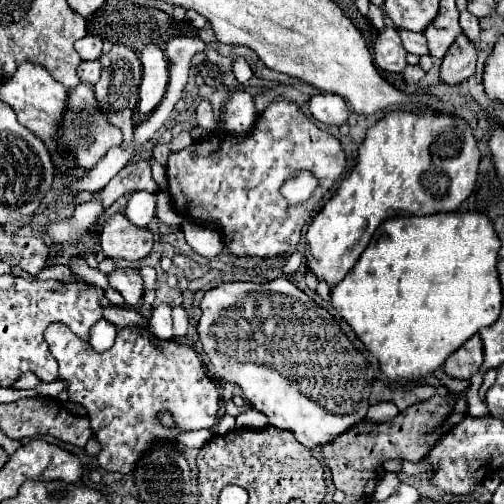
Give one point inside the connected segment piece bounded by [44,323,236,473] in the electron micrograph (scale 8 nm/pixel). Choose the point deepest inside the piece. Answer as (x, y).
(124, 389)

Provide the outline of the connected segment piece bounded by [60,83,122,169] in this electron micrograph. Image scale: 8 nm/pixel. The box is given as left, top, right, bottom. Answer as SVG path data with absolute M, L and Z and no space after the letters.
M78 83L70 91L66 115L64 115L64 121L60 127L60 147L66 151L72 151L78 167L90 169L90 167L94 167L94 163L98 163L98 159L102 159L106 155L108 149L112 149L114 145L120 145L120 143L122 143L122 133L118 127L114 127L106 119L102 119L102 115L98 111L98 103L94 99L92 85Z

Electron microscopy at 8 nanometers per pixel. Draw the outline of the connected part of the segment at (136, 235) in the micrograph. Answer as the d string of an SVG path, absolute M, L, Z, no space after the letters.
M122 213L110 215L100 233L102 251L110 259L140 261L152 251L152 233L132 225Z

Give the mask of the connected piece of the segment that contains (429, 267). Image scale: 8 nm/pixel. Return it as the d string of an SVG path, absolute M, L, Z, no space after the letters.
M478 213L392 217L378 227L352 271L332 287L332 307L378 359L380 371L390 381L420 381L440 369L472 335L490 327L500 317L502 293L496 271L498 249L500 239L494 233L492 221Z

